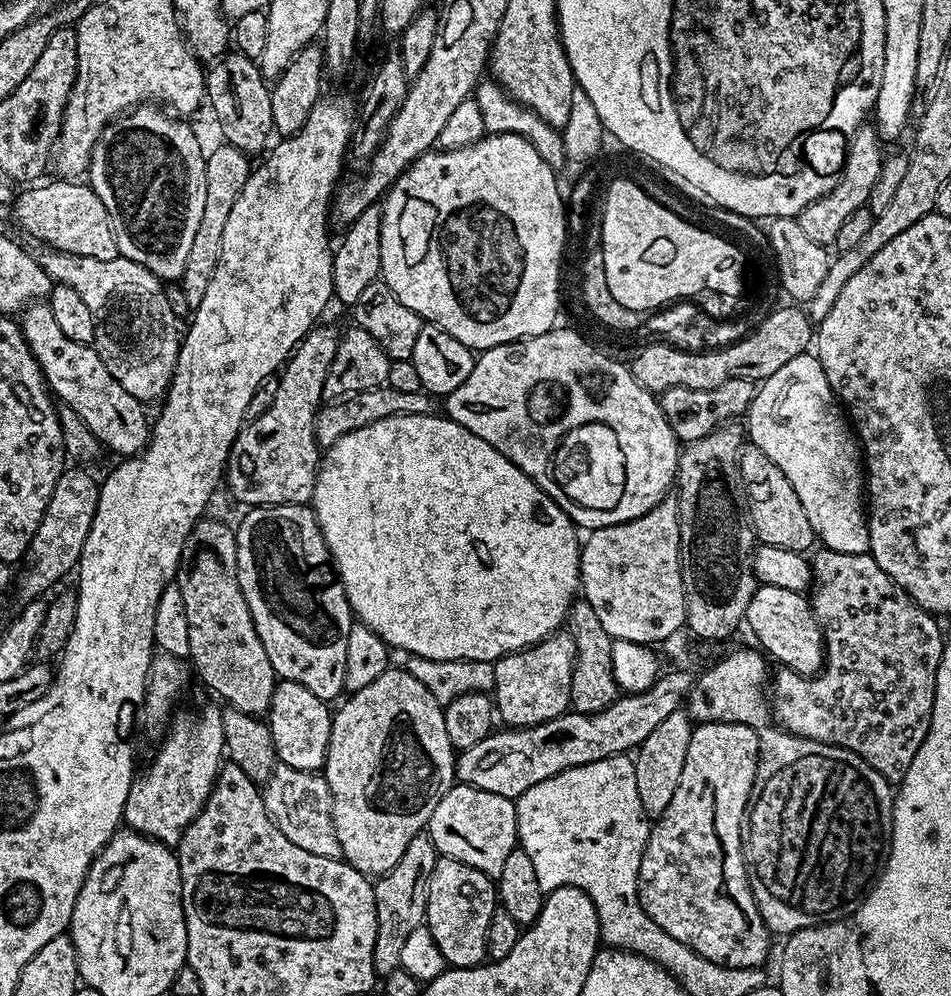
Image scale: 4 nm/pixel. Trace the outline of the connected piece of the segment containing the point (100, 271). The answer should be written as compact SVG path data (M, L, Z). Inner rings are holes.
M44 250L44 253L39 253L38 259L42 270L46 270L46 274L53 282L74 286L82 302L86 302L86 307L90 309L90 314L96 320L94 341L96 353L98 358L102 358L106 370L110 370L110 374L118 378L118 386L123 386L129 394L134 394L134 398L142 402L156 399L159 401L172 383L182 339L182 328L176 325L179 324L178 318L174 310L170 310L168 294L162 281L150 270L138 266L138 262L130 262L119 254L113 260L103 260L69 252Z

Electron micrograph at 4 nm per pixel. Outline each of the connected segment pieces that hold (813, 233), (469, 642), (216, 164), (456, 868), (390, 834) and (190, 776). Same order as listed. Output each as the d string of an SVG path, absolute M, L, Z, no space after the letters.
M861 126L848 141L848 156L844 159L844 169L840 171L840 181L825 196L803 208L799 214L802 231L809 236L810 242L818 242L823 246L835 245L842 222L846 222L846 217L854 214L854 210L867 205L870 190L873 189L874 182L878 181L882 159L880 147L882 141L872 126Z
M447 415L391 416L362 430L350 430L334 446L321 455L310 507L322 530L334 571L339 576L353 617L364 623L388 643L389 649L401 648L404 654L431 660L501 660L504 656L528 648L552 635L567 621L572 601L580 587L581 537L570 517L521 468L514 466L490 442L482 442L478 434L470 434L466 426L449 420Z
M221 143L219 147L213 152L209 151L206 156L206 207L202 209L202 219L198 221L190 255L186 257L186 270L178 282L192 310L202 302L202 294L206 294L210 287L210 278L214 278L214 270L222 254L222 230L226 230L230 210L234 210L234 202L238 202L238 194L242 194L242 186L246 186L248 175L253 169L253 165L248 164L249 153L226 143Z
M449 856L437 859L434 874L430 878L426 926L442 950L445 965L475 968L477 964L485 963L488 955L486 930L490 926L490 918L497 910L498 888L493 877Z
M389 666L380 677L374 678L374 682L370 682L370 686L362 686L362 690L351 693L347 698L349 700L340 709L335 709L332 717L330 742L328 743L328 753L324 759L322 775L328 783L328 789L332 795L332 817L334 818L334 830L338 834L340 843L340 856L365 876L379 878L391 870L394 862L398 862L398 858L402 858L406 846L410 846L410 838L421 835L427 829L428 819L434 814L438 802L442 802L442 798L454 787L457 753L452 747L450 737L446 735L446 718L442 705L434 698L434 694L430 694L430 690L426 690L426 686L422 686L422 682L418 682L418 678L414 678L414 674L405 672L403 667Z
M208 704L197 712L178 712L164 734L164 741L156 757L149 762L148 769L133 779L130 794L126 798L123 823L131 831L141 832L151 840L176 846L180 843L184 828L190 826L190 822L208 801L225 759L222 711Z

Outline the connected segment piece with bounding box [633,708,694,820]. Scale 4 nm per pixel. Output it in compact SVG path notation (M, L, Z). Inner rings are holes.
M681 708L670 714L635 751L633 764L638 798L641 799L642 808L649 819L655 820L662 815L674 798L674 791L678 788L682 769L685 766L693 727L691 717Z

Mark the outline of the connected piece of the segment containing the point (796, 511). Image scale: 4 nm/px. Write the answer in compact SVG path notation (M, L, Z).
M748 446L741 451L740 483L757 541L782 546L782 550L807 553L816 540L816 531L810 526L810 518L806 518L806 510L802 510L802 502L798 502L798 494L794 494L794 486L790 486L790 478L786 478L760 448Z

